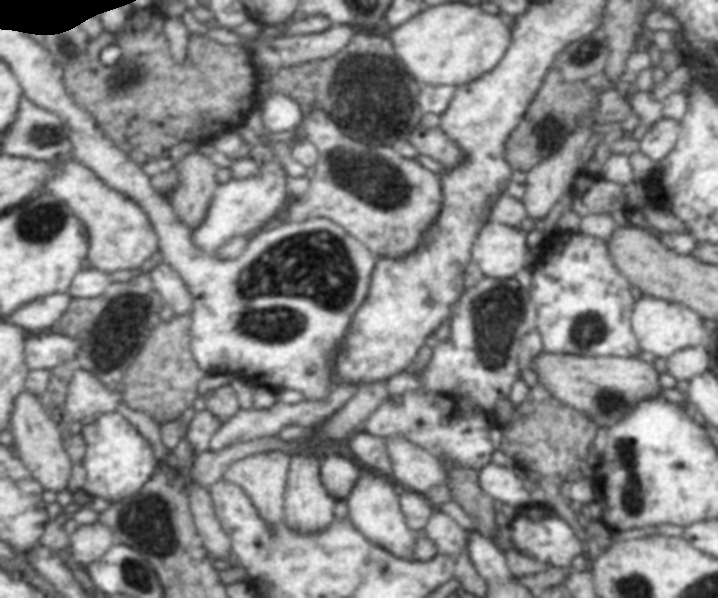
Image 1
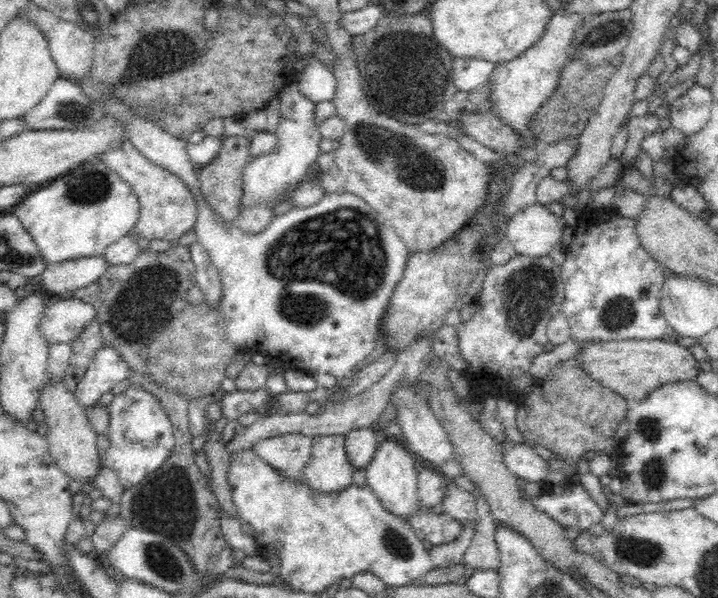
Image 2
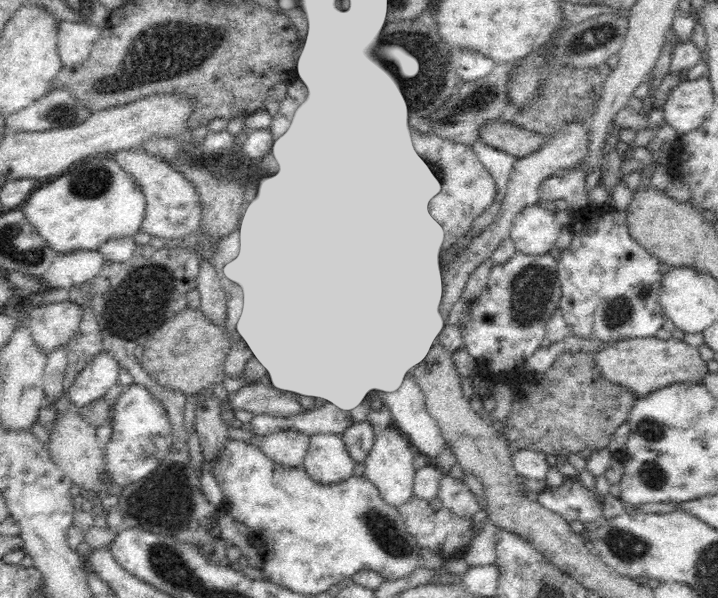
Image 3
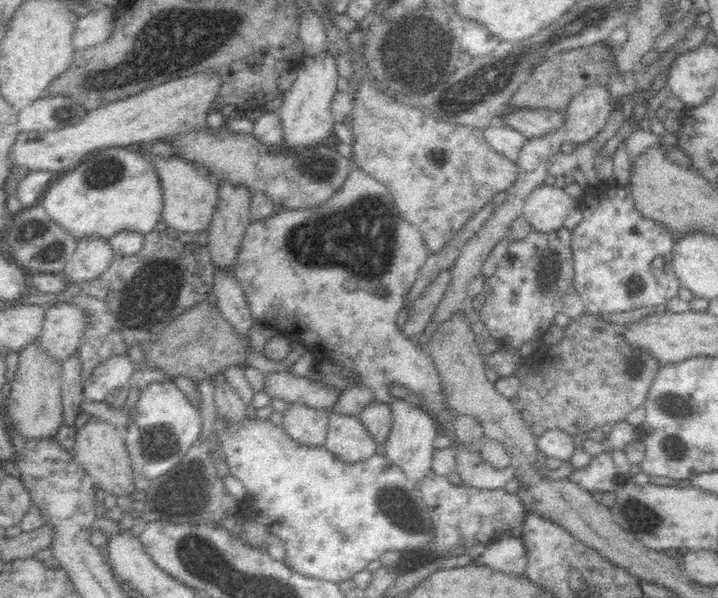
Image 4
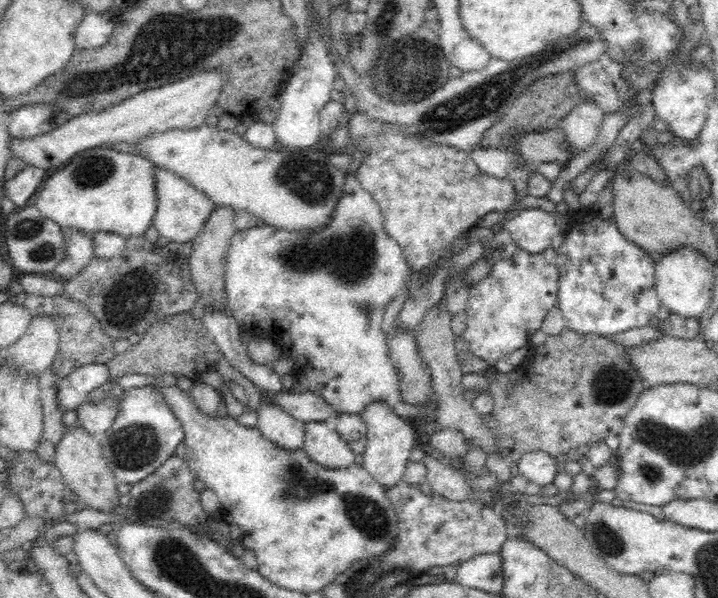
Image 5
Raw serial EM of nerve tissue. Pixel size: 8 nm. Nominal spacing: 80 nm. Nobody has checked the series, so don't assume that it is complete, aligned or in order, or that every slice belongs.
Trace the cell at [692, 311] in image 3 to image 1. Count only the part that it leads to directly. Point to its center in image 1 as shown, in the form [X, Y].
[661, 327]

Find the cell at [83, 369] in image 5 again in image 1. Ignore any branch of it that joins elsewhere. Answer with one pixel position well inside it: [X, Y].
[87, 398]

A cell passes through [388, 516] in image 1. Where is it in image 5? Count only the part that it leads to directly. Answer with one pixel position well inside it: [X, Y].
[390, 440]

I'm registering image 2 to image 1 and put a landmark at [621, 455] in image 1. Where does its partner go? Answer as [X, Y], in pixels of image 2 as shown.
[645, 433]

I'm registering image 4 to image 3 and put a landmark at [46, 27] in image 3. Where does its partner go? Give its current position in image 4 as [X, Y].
[51, 25]

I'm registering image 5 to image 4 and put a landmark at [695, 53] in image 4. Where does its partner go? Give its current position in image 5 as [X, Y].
[688, 80]

